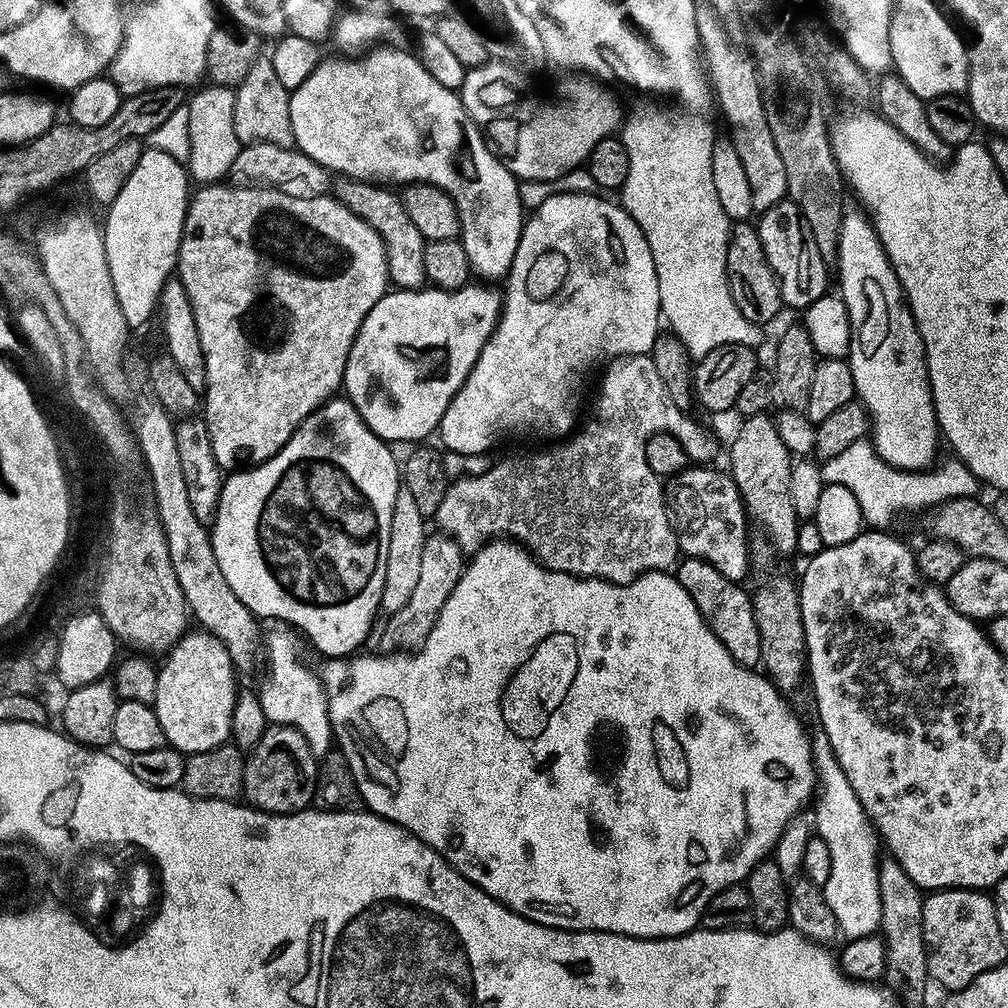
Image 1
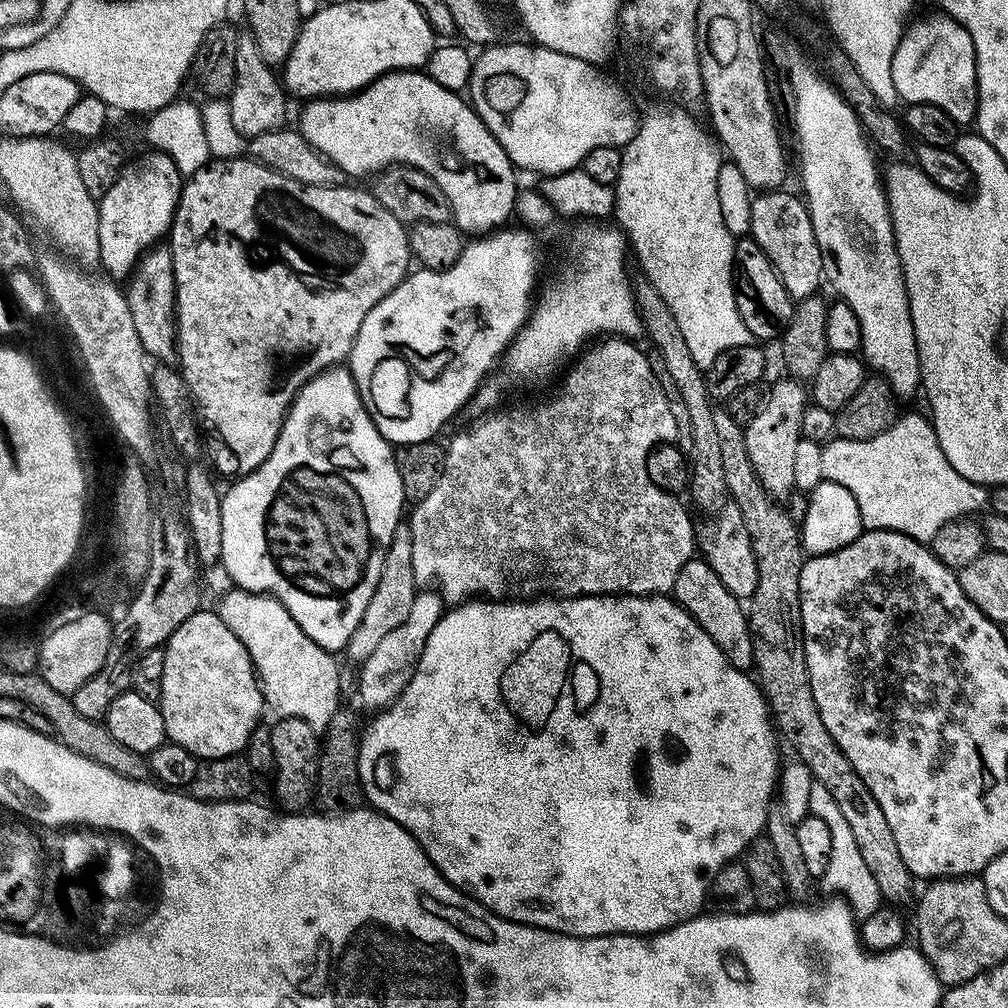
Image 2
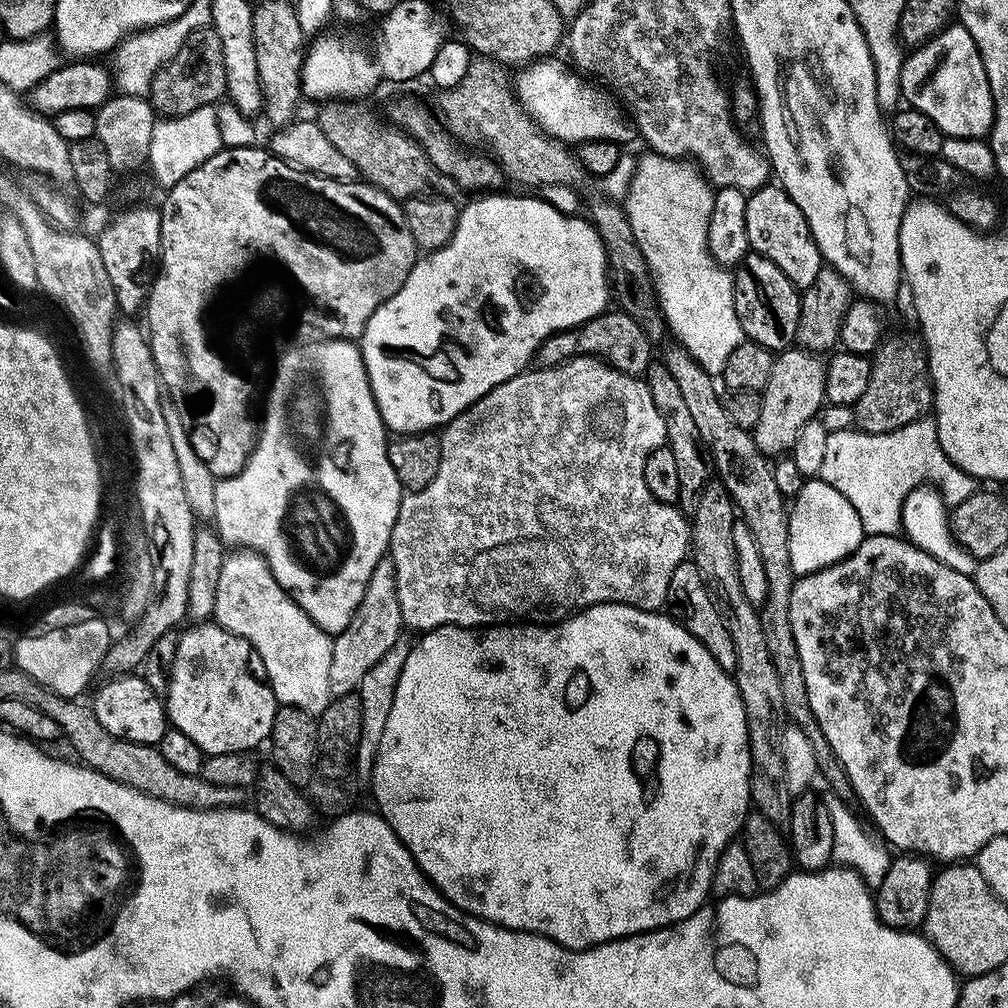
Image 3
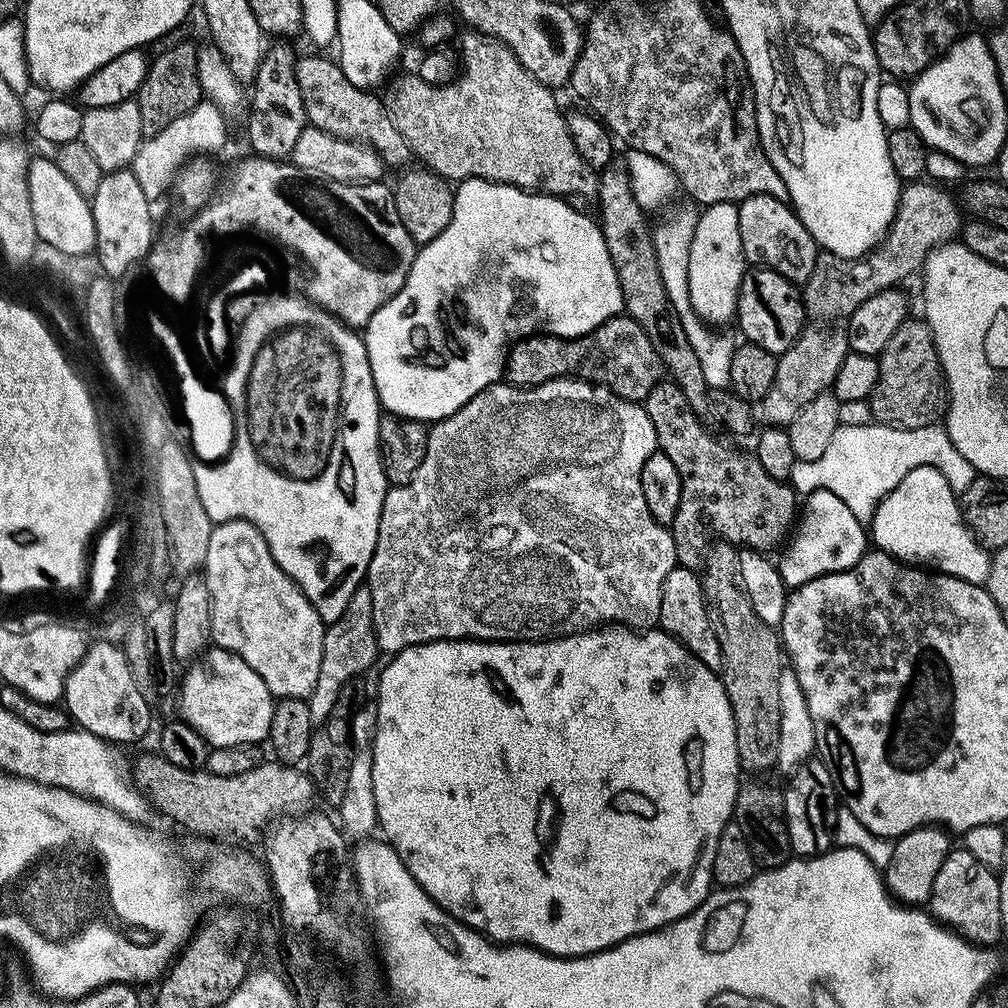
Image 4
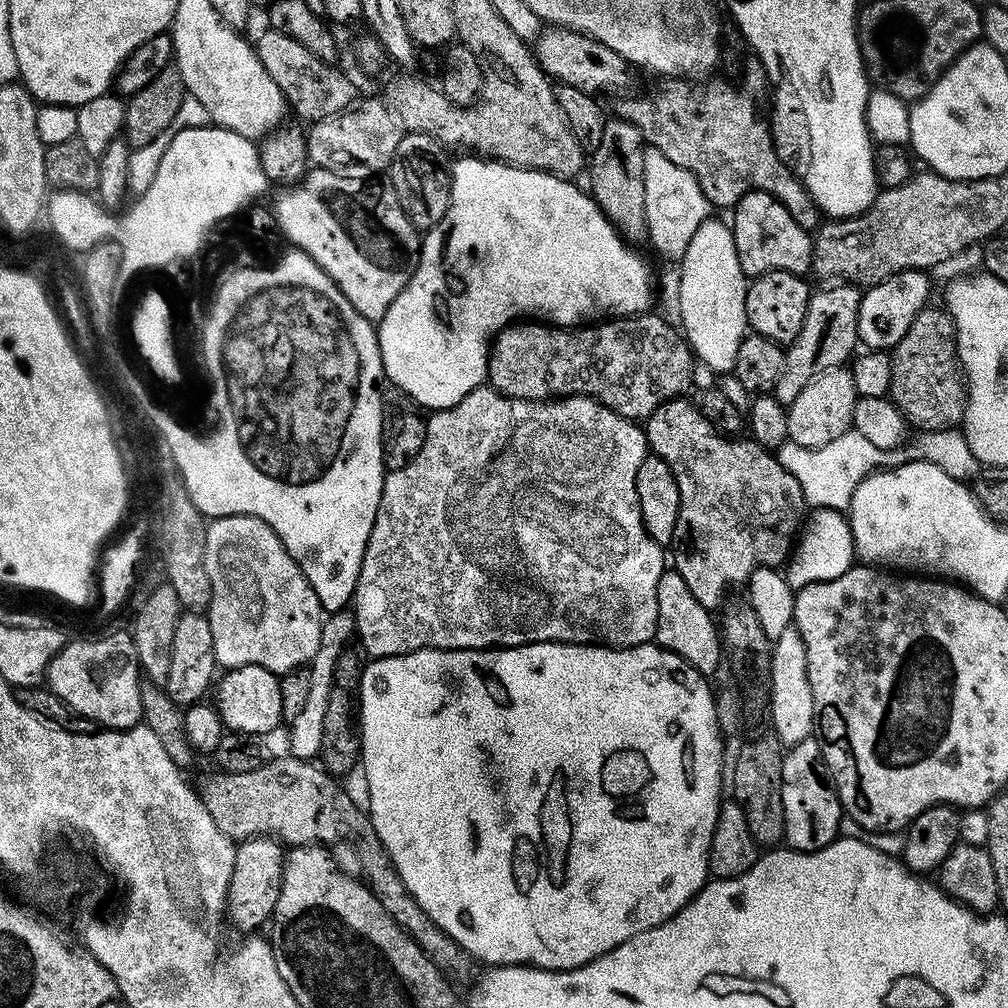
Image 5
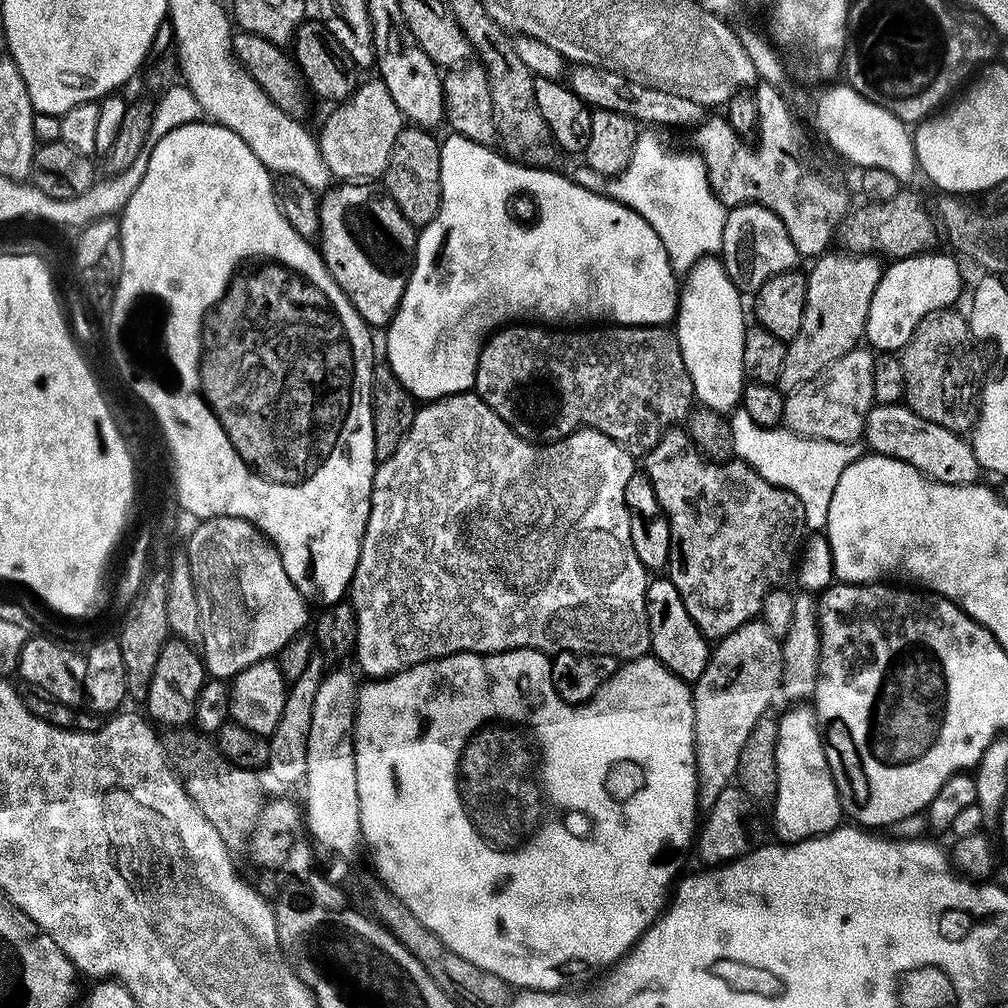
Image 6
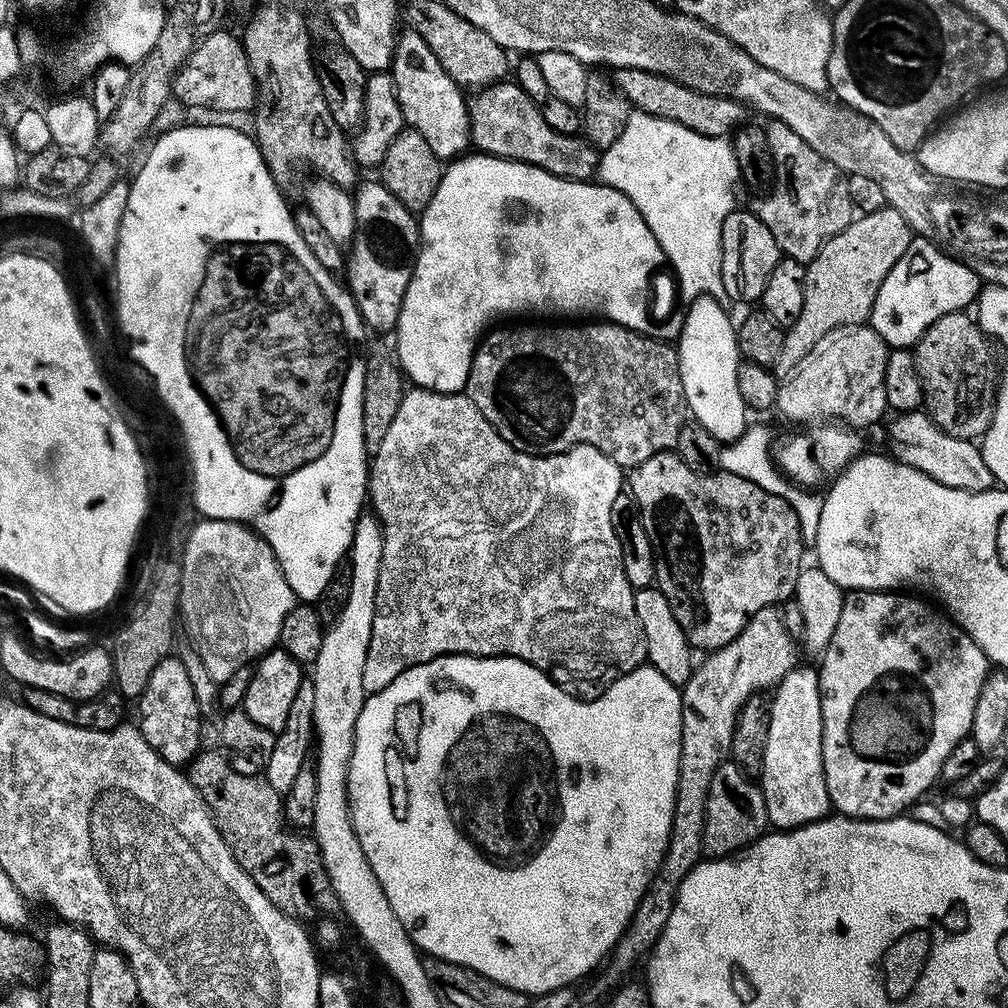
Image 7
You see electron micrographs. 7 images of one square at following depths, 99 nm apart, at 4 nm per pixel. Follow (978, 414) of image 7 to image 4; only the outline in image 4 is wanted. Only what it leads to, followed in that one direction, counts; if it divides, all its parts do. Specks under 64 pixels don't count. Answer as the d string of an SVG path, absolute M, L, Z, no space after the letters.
M923 318L904 320L902 326L894 330L894 338L886 342L878 359L878 386L874 386L870 397L873 421L906 430L937 423L942 410L948 407L948 386L944 383L944 371L940 368L934 334L928 321Z

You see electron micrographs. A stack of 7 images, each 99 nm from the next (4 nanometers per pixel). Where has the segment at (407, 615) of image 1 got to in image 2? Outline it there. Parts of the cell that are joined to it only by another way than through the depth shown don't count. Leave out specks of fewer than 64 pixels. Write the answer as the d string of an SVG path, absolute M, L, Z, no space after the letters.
M422 590L417 593L406 622L402 622L397 629L390 630L369 658L361 661L359 665L358 694L364 707L378 712L387 708L400 696L421 660L426 638L430 636L430 631L434 630L443 613L444 603L437 591Z

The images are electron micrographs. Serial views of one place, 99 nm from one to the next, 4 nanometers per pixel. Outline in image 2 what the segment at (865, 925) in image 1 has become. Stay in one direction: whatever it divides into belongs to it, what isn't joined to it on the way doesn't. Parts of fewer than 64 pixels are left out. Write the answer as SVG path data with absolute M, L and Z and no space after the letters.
M815 783L810 787L809 813L822 818L826 826L830 826L830 866L826 866L826 874L822 877L822 884L829 888L829 893L847 900L849 908L852 909L852 915L857 918L865 918L882 906L878 882L874 882L874 874L870 874L866 861L862 858L858 850L858 842L854 842L854 834L846 823L842 810L838 810L838 802L830 798L830 790L826 790L824 784Z

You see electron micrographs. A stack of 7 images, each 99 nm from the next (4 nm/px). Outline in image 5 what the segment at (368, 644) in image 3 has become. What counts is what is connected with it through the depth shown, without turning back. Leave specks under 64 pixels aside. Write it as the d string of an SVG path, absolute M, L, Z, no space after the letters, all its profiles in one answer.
M351 611L333 612L321 623L320 645L306 672L308 677L306 700L300 708L300 713L294 716L289 723L291 726L288 738L285 732L286 728L282 726L263 735L262 746L269 757L278 758L289 753L295 758L309 761L319 755L322 738L324 737L325 714L332 703L332 690L334 687L332 675L336 672L336 663L340 660L340 651L347 646L348 639L353 639L355 636L356 618Z

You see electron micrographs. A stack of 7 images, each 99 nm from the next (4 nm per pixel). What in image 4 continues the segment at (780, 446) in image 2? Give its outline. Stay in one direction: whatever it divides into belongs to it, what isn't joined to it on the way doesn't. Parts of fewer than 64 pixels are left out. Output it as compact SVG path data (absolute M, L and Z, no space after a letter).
M816 322L805 327L799 338L777 359L774 386L770 386L770 394L766 394L766 398L758 404L763 423L768 426L791 424L806 402L831 389L838 366L842 366L842 358L846 358L849 350L848 334L843 327L828 322Z

